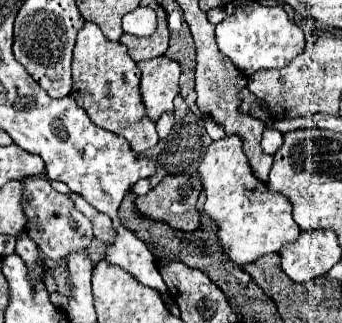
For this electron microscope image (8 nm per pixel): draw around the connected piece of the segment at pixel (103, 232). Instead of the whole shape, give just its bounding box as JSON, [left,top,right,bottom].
[70,193,116,245]

